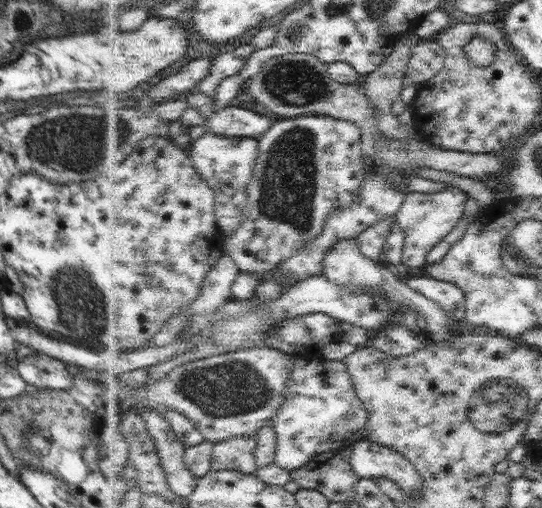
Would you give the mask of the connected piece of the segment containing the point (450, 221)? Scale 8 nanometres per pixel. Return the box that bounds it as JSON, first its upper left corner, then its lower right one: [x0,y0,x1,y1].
[397,186,469,267]

